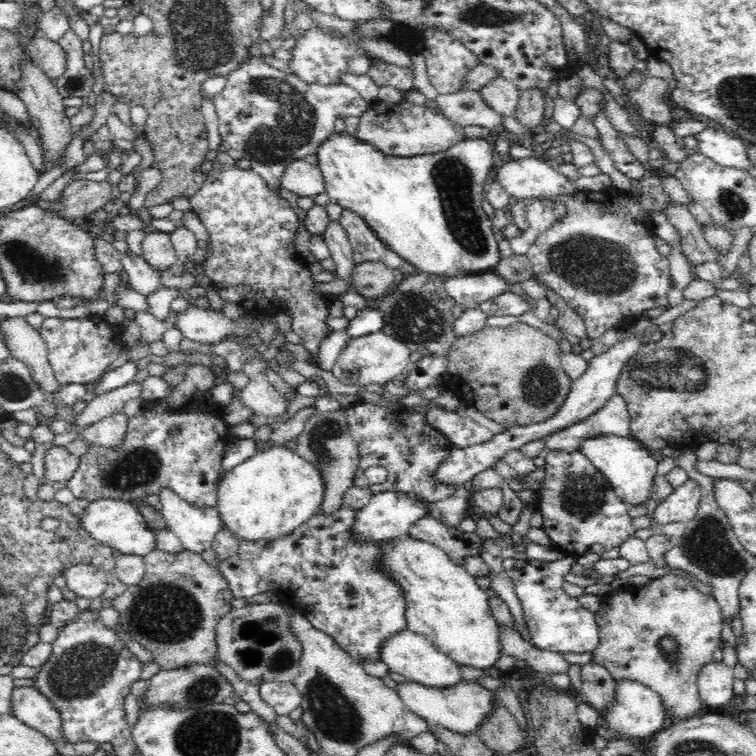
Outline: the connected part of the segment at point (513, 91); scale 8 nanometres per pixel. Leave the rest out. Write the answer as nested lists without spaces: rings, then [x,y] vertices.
[[[498,76],[490,80],[488,84],[484,84],[479,93],[482,95],[482,101],[496,113],[504,116],[513,116],[520,96],[520,92],[510,84],[510,81]]]

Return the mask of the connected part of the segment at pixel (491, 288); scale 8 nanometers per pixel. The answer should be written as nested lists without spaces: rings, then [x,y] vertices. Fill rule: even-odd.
[[[489,270],[480,274],[469,274],[448,278],[444,282],[446,292],[464,305],[465,309],[479,308],[489,298],[509,291],[509,281]]]

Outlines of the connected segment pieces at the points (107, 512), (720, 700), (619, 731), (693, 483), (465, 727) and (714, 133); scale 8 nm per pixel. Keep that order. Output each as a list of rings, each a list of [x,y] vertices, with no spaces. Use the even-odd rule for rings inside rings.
[[[101,498],[89,502],[88,507],[80,516],[81,526],[85,527],[86,533],[94,540],[106,547],[118,550],[121,554],[146,557],[156,549],[157,532],[145,521],[132,503],[116,501],[109,498]]]
[[[712,660],[706,663],[698,672],[697,686],[699,689],[699,700],[704,702],[707,710],[712,707],[725,707],[734,695],[733,668],[722,661]]]
[[[630,679],[618,680],[613,699],[603,713],[604,720],[608,725],[607,728],[614,737],[624,739],[644,738],[644,736],[654,735],[669,724],[668,713],[664,709],[664,702],[661,701],[660,695],[649,687]]]
[[[689,479],[657,503],[651,514],[658,526],[672,522],[688,523],[696,518],[701,500],[701,489],[696,480]]]
[[[464,680],[453,686],[452,689],[446,690],[427,689],[426,686],[406,681],[405,684],[399,685],[397,692],[410,712],[416,713],[416,716],[427,720],[428,723],[442,725],[444,728],[460,734],[476,732],[482,726],[482,722],[486,722],[494,714],[496,704],[498,704],[498,700],[494,700],[494,704],[492,704],[490,690],[482,688],[477,683]]]
[[[706,128],[704,132],[697,133],[696,138],[696,149],[716,164],[746,171],[753,167],[748,158],[747,142],[743,138],[736,137],[722,128]]]

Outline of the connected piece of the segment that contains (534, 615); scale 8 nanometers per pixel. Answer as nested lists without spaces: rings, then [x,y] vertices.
[[[564,556],[554,562],[544,562],[542,560],[527,560],[526,566],[520,569],[510,569],[507,571],[515,584],[515,593],[518,597],[520,608],[523,612],[523,620],[526,621],[527,634],[531,637],[535,648],[563,652],[592,652],[599,643],[599,626],[595,621],[594,613],[584,608],[579,602],[579,598],[568,596],[564,589],[564,576],[570,572],[572,565],[577,562],[573,556]]]

